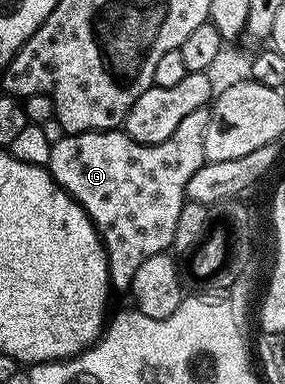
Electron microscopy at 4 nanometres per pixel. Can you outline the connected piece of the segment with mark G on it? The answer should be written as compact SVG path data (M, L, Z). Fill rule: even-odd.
M208 107L194 109L190 117L161 143L139 143L128 136L127 131L87 131L86 133L65 133L60 141L52 144L47 169L52 179L71 199L77 199L84 212L92 218L96 232L104 242L108 255L108 281L113 292L131 292L134 273L138 265L155 255L165 254L174 241L174 229L178 229L178 213L186 201L186 185L190 177L198 173L205 163L206 125L210 125Z

